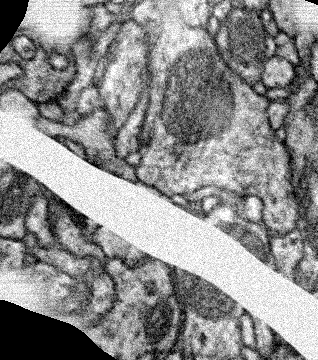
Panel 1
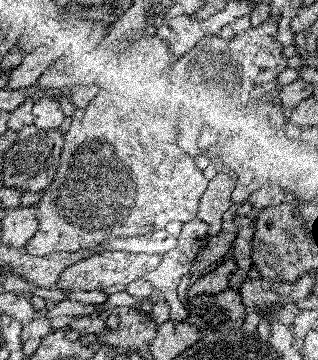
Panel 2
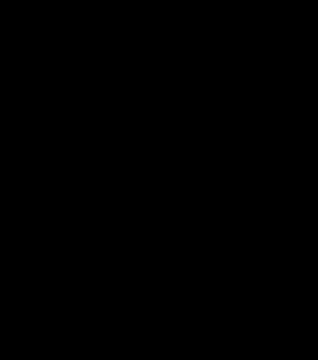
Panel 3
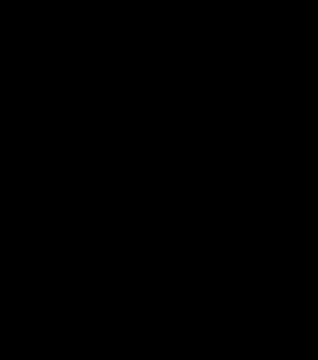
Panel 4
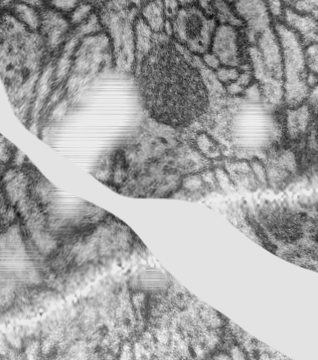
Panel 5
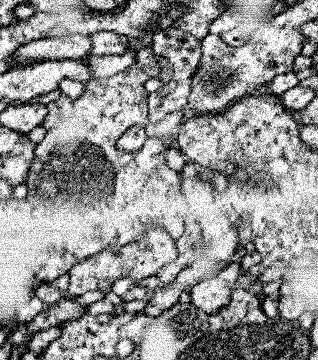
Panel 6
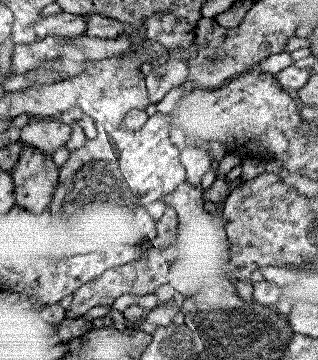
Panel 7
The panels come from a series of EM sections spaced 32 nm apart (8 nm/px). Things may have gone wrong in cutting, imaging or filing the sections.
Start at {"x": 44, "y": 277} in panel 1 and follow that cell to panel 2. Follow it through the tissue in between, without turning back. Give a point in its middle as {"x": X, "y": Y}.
{"x": 282, "y": 248}

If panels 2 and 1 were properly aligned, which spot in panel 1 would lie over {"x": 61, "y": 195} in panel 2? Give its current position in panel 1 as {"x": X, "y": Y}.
{"x": 205, "y": 57}

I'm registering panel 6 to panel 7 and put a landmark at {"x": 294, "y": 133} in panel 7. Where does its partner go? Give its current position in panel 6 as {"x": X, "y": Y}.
{"x": 295, "y": 156}

